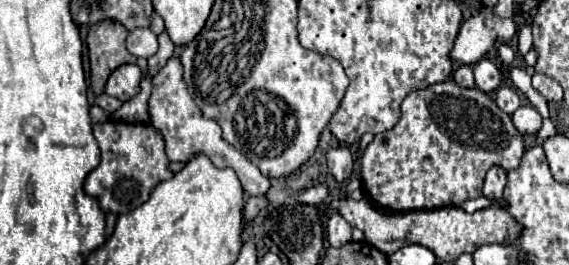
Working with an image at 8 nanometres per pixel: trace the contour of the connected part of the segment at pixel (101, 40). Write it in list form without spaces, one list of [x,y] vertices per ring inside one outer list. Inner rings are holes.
[[[103,19],[89,27],[87,49],[91,63],[91,89],[95,95],[103,93],[105,81],[113,69],[137,61],[137,57],[133,57],[125,47],[127,37],[129,31],[113,19]]]

